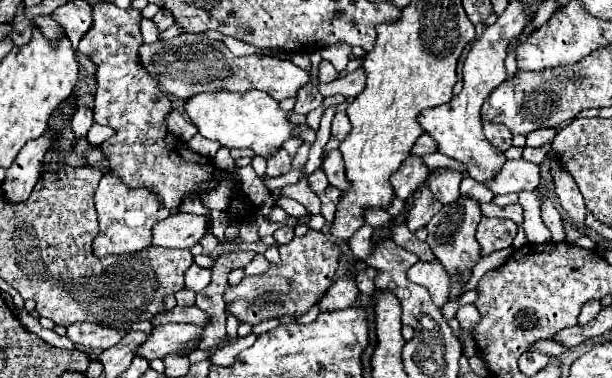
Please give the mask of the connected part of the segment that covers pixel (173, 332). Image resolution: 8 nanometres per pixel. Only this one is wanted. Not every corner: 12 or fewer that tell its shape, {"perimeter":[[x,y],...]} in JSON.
{"perimeter":[[198,324],[154,328],[138,356],[146,360],[182,354],[202,340]]}

